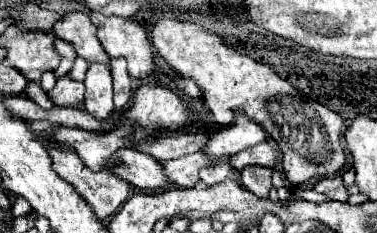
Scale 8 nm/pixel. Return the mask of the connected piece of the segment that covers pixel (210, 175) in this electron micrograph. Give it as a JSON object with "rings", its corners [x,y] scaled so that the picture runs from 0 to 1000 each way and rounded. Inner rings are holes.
{"rings":[[[576,700],[576,708],[538,717],[538,725],[528,734],[528,768],[533,768],[544,794],[570,794],[570,785],[592,785],[592,777],[602,777],[602,768],[634,777],[639,751],[623,742],[607,700]]]}

